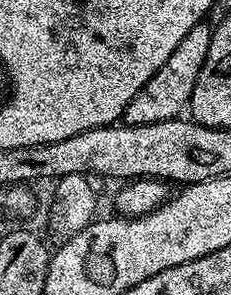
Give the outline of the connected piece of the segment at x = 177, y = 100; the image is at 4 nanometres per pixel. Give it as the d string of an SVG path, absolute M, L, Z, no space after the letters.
M203 22L192 26L188 34L184 34L180 46L172 50L168 62L152 74L152 78L146 83L145 88L128 102L124 113L124 120L127 124L151 124L152 122L164 122L181 117L187 111L192 90L200 78L200 70L204 66L204 58L208 58L208 46L210 45L210 34L212 28L209 23Z

